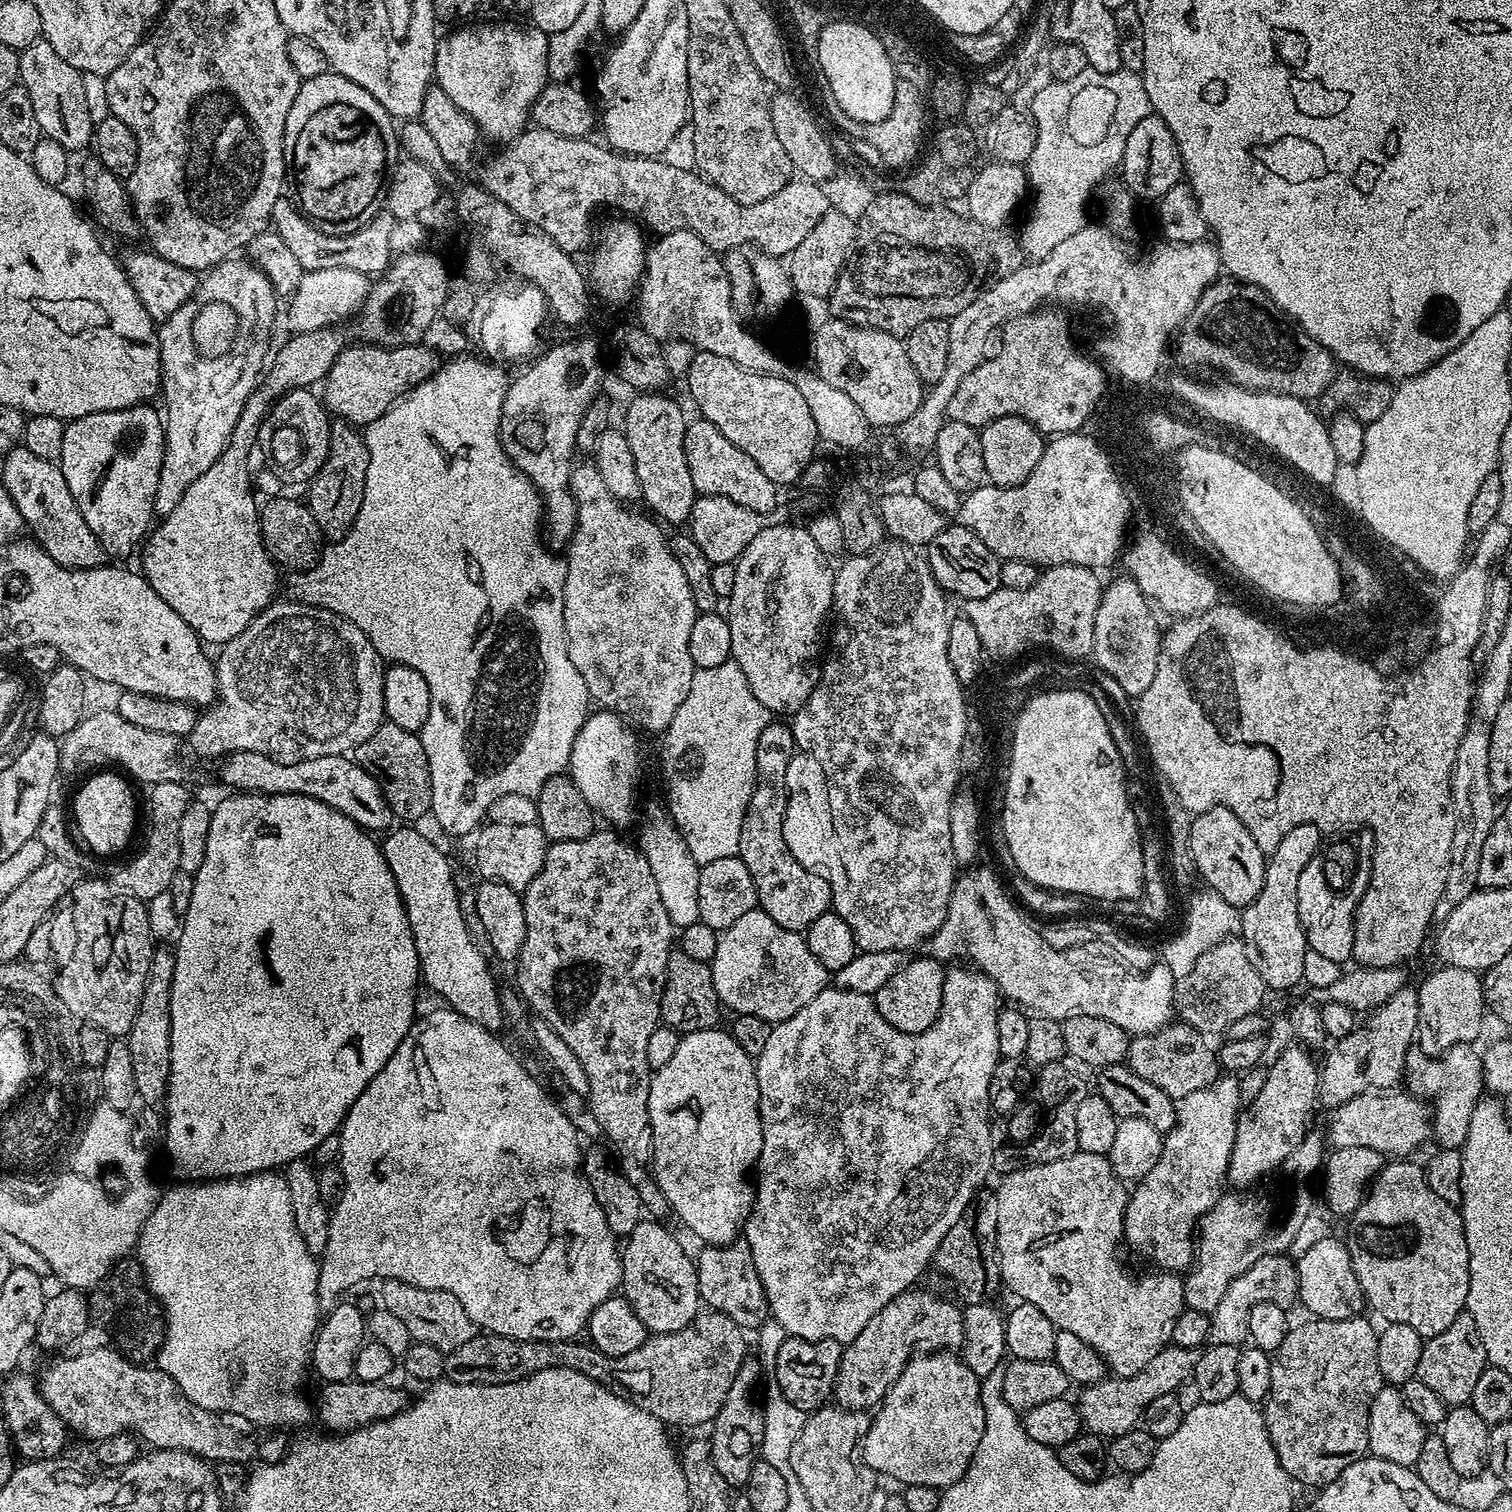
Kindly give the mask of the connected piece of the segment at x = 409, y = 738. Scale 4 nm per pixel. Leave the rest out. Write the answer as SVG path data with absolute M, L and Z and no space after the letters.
M385 722L366 742L354 749L354 760L377 780L381 794L385 796L390 810L397 821L416 822L432 811L432 787L430 786L430 766L426 762L426 750L419 735L402 730L402 726Z

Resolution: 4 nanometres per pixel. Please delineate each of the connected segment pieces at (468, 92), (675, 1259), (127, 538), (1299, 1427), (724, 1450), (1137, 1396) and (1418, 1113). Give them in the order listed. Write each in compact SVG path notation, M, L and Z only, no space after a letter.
M460 26L457 32L441 39L436 45L435 83L476 123L479 135L488 140L497 140L497 145L512 143L529 127L532 107L538 94L549 83L548 40L549 33L541 28L484 28L488 26Z
M641 1218L623 1241L620 1257L623 1295L652 1334L683 1332L685 1328L691 1328L702 1309L696 1263L678 1246L675 1231L667 1232L664 1227L655 1219Z
M143 404L122 411L100 412L69 420L64 425L62 454L58 463L66 478L66 486L70 486L70 494L74 494L74 502L78 502L78 510L82 510L82 518L86 518L86 526L90 526L108 558L128 556L136 547L137 551L154 524L158 478L164 461L166 424L161 413L159 416L150 407Z
M1353 1318L1350 1320L1316 1320L1311 1322L1305 1328L1300 1328L1289 1333L1288 1341L1275 1357L1272 1365L1272 1388L1270 1399L1267 1401L1268 1412L1266 1408L1266 1423L1268 1425L1268 1433L1272 1439L1274 1450L1278 1454L1278 1462L1282 1466L1282 1470L1286 1470L1289 1480L1297 1485L1305 1484L1308 1488L1323 1489L1329 1484L1335 1484L1339 1480L1340 1475L1346 1470L1346 1466L1350 1466L1354 1462L1365 1459L1370 1452L1370 1415L1368 1411L1372 1408L1372 1403L1376 1400L1380 1388L1385 1387L1384 1375L1380 1369L1380 1355L1378 1354L1378 1342L1380 1341L1377 1329L1372 1329L1370 1325L1364 1321L1364 1318Z
M745 1362L738 1370L734 1386L720 1411L718 1422L711 1425L710 1459L722 1478L733 1489L743 1489L752 1477L756 1461L761 1459L764 1448L764 1414L758 1400L752 1397L756 1379L760 1376L752 1362Z
M1167 1344L1158 1354L1150 1358L1150 1361L1132 1376L1109 1377L1097 1384L1087 1385L1081 1392L1078 1407L1080 1409L1081 1423L1085 1429L1090 1427L1090 1414L1100 1406L1124 1406L1132 1411L1132 1418L1139 1423L1142 1418L1142 1411L1154 1398L1162 1394L1172 1393L1180 1390L1180 1386L1192 1377L1192 1370L1198 1362L1199 1351Z
M1363 1094L1343 1101L1332 1118L1332 1140L1337 1149L1364 1147L1383 1156L1406 1158L1432 1136L1432 1116L1419 1099L1409 1096L1386 1104Z

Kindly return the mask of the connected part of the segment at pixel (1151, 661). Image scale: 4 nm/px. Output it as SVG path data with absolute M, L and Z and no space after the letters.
M1130 578L1116 580L1104 588L1096 619L1092 656L1096 664L1124 692L1148 691L1156 680L1160 665L1162 627L1152 613L1153 605Z

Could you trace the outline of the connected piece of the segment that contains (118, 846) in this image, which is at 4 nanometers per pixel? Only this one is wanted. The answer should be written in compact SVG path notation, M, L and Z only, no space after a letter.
M111 771L90 777L77 790L76 797L72 800L72 810L70 806L71 815L72 812L76 815L76 828L81 836L79 839L84 844L88 843L87 851L96 858L112 856L115 852L122 851L131 842L132 831L136 828L136 796L132 793L133 785L119 771Z

